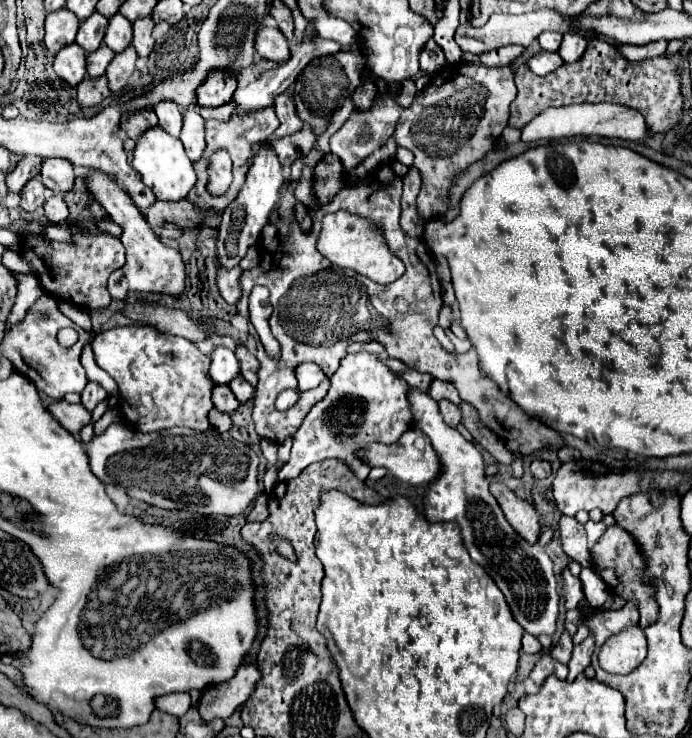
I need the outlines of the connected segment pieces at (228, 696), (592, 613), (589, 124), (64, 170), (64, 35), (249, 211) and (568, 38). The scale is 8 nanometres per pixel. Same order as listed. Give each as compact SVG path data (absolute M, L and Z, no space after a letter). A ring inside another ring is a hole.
M241 664L231 680L215 684L201 694L201 706L199 706L201 718L209 722L215 718L225 720L233 716L233 712L247 702L259 678L261 672L257 664Z
M629 600L629 604L625 604L619 610L585 610L585 612L581 612L579 608L575 608L575 610L567 612L567 622L573 622L577 626L583 624L593 634L595 654L599 652L599 648L611 634L617 634L617 632L637 624L637 618L639 618L639 610L637 610L635 600Z
M575 104L561 108L547 108L539 116L535 116L521 132L521 142L535 140L553 140L553 138L569 138L569 136L607 136L621 140L645 140L649 136L649 128L645 128L645 118L621 104Z
M45 158L41 168L41 180L49 190L57 194L65 194L75 184L73 166L69 164L69 160L63 158Z
M67 8L51 12L47 14L45 20L45 46L57 54L63 46L75 42L77 30L79 30L79 20L73 12L69 12Z
M265 144L253 158L253 164L247 172L245 186L241 188L241 192L237 194L233 204L229 204L227 210L223 212L221 226L219 226L219 238L217 238L217 256L215 256L217 266L231 270L233 266L237 266L241 262L241 258L247 254L249 246L259 242L261 230L269 222L269 214L279 202L279 190L283 184L285 184L283 168L281 168L275 152Z
M565 34L559 48L559 56L565 62L577 62L583 56L585 48L587 48L587 40L581 34Z

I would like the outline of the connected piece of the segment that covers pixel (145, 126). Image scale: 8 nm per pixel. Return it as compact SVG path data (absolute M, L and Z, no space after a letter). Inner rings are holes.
M147 108L145 112L141 110L141 112L133 114L133 116L127 116L127 120L123 120L123 130L133 140L139 140L141 132L147 132L153 126L159 126L159 122L157 122L157 116L155 116L155 112L151 108Z

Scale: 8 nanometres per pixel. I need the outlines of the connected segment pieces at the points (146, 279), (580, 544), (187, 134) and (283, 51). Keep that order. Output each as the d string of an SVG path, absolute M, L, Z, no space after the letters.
M91 172L87 178L87 186L93 192L95 200L111 214L111 220L123 228L121 242L127 252L127 262L123 268L109 276L109 294L117 300L123 300L129 292L165 292L165 294L181 294L185 288L185 264L177 250L159 242L155 232L149 228L145 216L131 202L127 192L115 184L111 176L103 172Z
M561 516L561 520L559 520L559 536L561 536L563 552L571 560L579 562L583 568L585 568L585 564L591 564L591 556L587 552L587 534L585 534L583 524L579 524L571 516Z
M195 104L185 108L181 142L183 142L191 162L197 164L203 156L203 150L205 150L205 120L195 112Z
M263 28L255 40L257 52L273 62L285 62L289 58L289 44L279 28Z

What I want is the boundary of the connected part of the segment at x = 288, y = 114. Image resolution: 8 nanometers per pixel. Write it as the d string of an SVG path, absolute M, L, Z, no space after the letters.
M287 94L277 96L275 100L275 114L279 118L279 128L275 130L275 138L283 138L289 134L295 134L303 128L303 122L299 120L297 112L295 112L295 104L291 102L291 98Z

